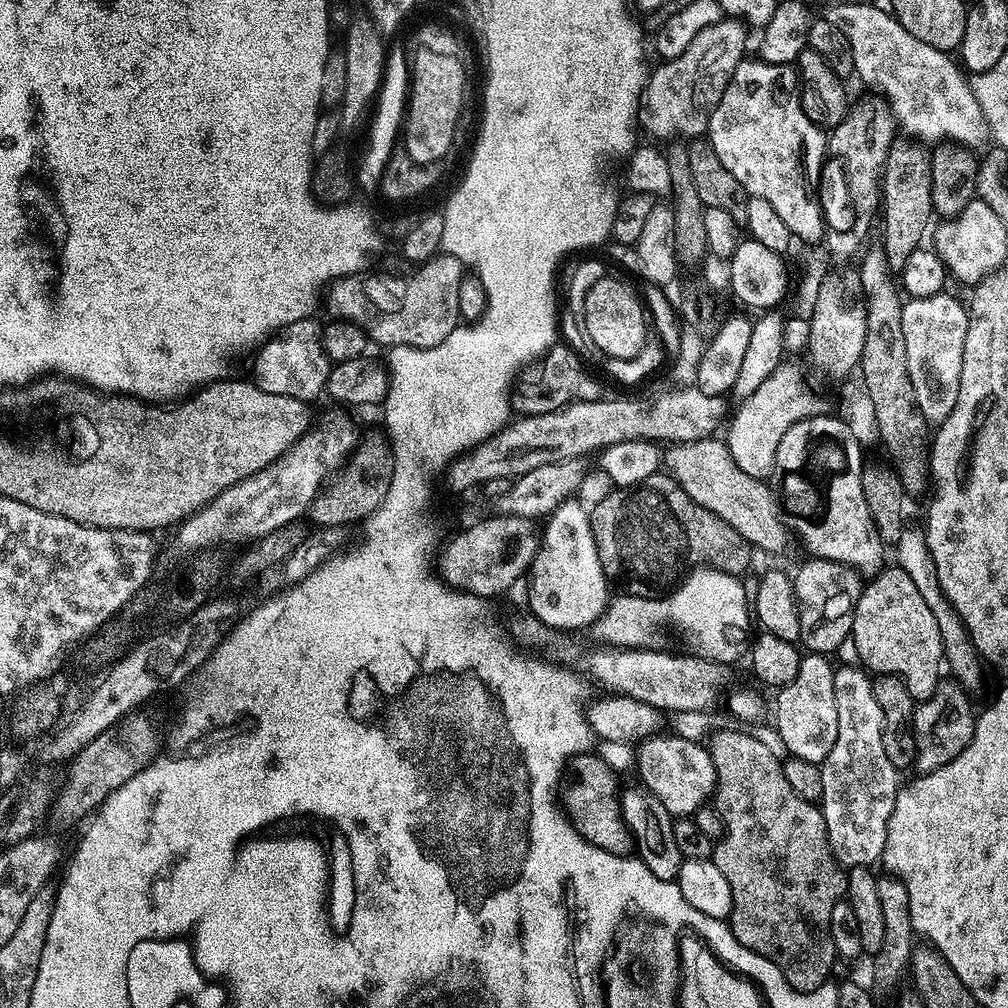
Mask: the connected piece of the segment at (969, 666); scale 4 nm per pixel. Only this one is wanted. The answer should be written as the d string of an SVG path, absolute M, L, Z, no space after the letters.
M906 528L899 539L896 540L894 551L896 551L895 563L897 567L904 569L906 574L913 579L914 586L918 589L918 594L921 594L922 598L925 599L926 606L933 611L934 618L937 619L938 630L941 631L944 661L947 669L949 667L951 670L949 672L951 677L955 679L963 690L974 694L974 691L982 684L984 664L977 654L972 640L969 638L965 624L941 590L941 583L938 582L937 567L934 566L933 556L929 552L927 535L921 529L918 531Z

